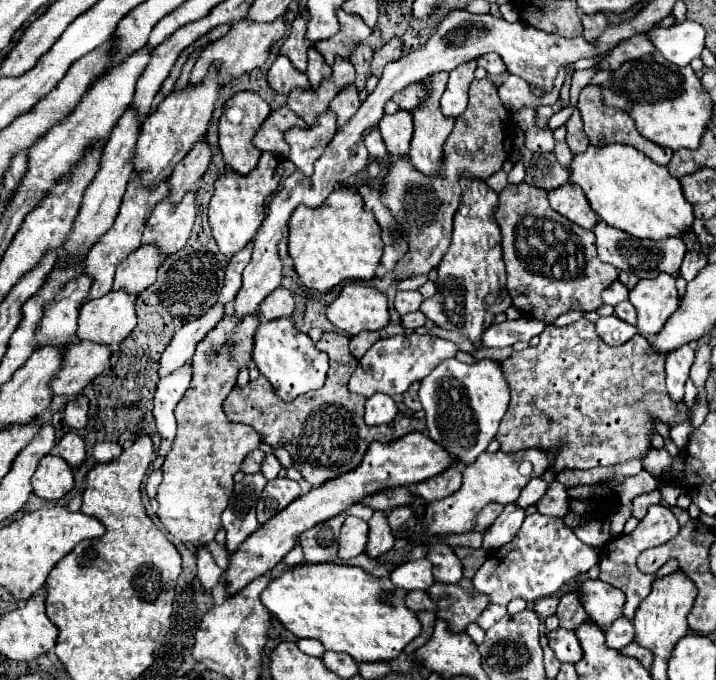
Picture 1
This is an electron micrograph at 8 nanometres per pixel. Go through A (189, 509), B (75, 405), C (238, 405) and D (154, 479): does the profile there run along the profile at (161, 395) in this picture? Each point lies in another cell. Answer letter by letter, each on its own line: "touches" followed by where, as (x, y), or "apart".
A: touches (179, 400)
B: apart
C: apart
D: apart

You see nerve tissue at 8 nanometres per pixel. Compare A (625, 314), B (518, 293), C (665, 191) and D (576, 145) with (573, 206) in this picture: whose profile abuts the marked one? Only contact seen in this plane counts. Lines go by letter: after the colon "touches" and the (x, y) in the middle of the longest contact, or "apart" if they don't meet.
A: apart
B: touches (565, 216)
C: touches (585, 198)
D: apart

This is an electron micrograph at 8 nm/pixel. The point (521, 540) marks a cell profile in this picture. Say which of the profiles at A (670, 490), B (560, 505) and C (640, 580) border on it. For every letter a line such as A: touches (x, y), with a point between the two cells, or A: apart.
A: apart
B: touches (548, 515)
C: touches (598, 556)

